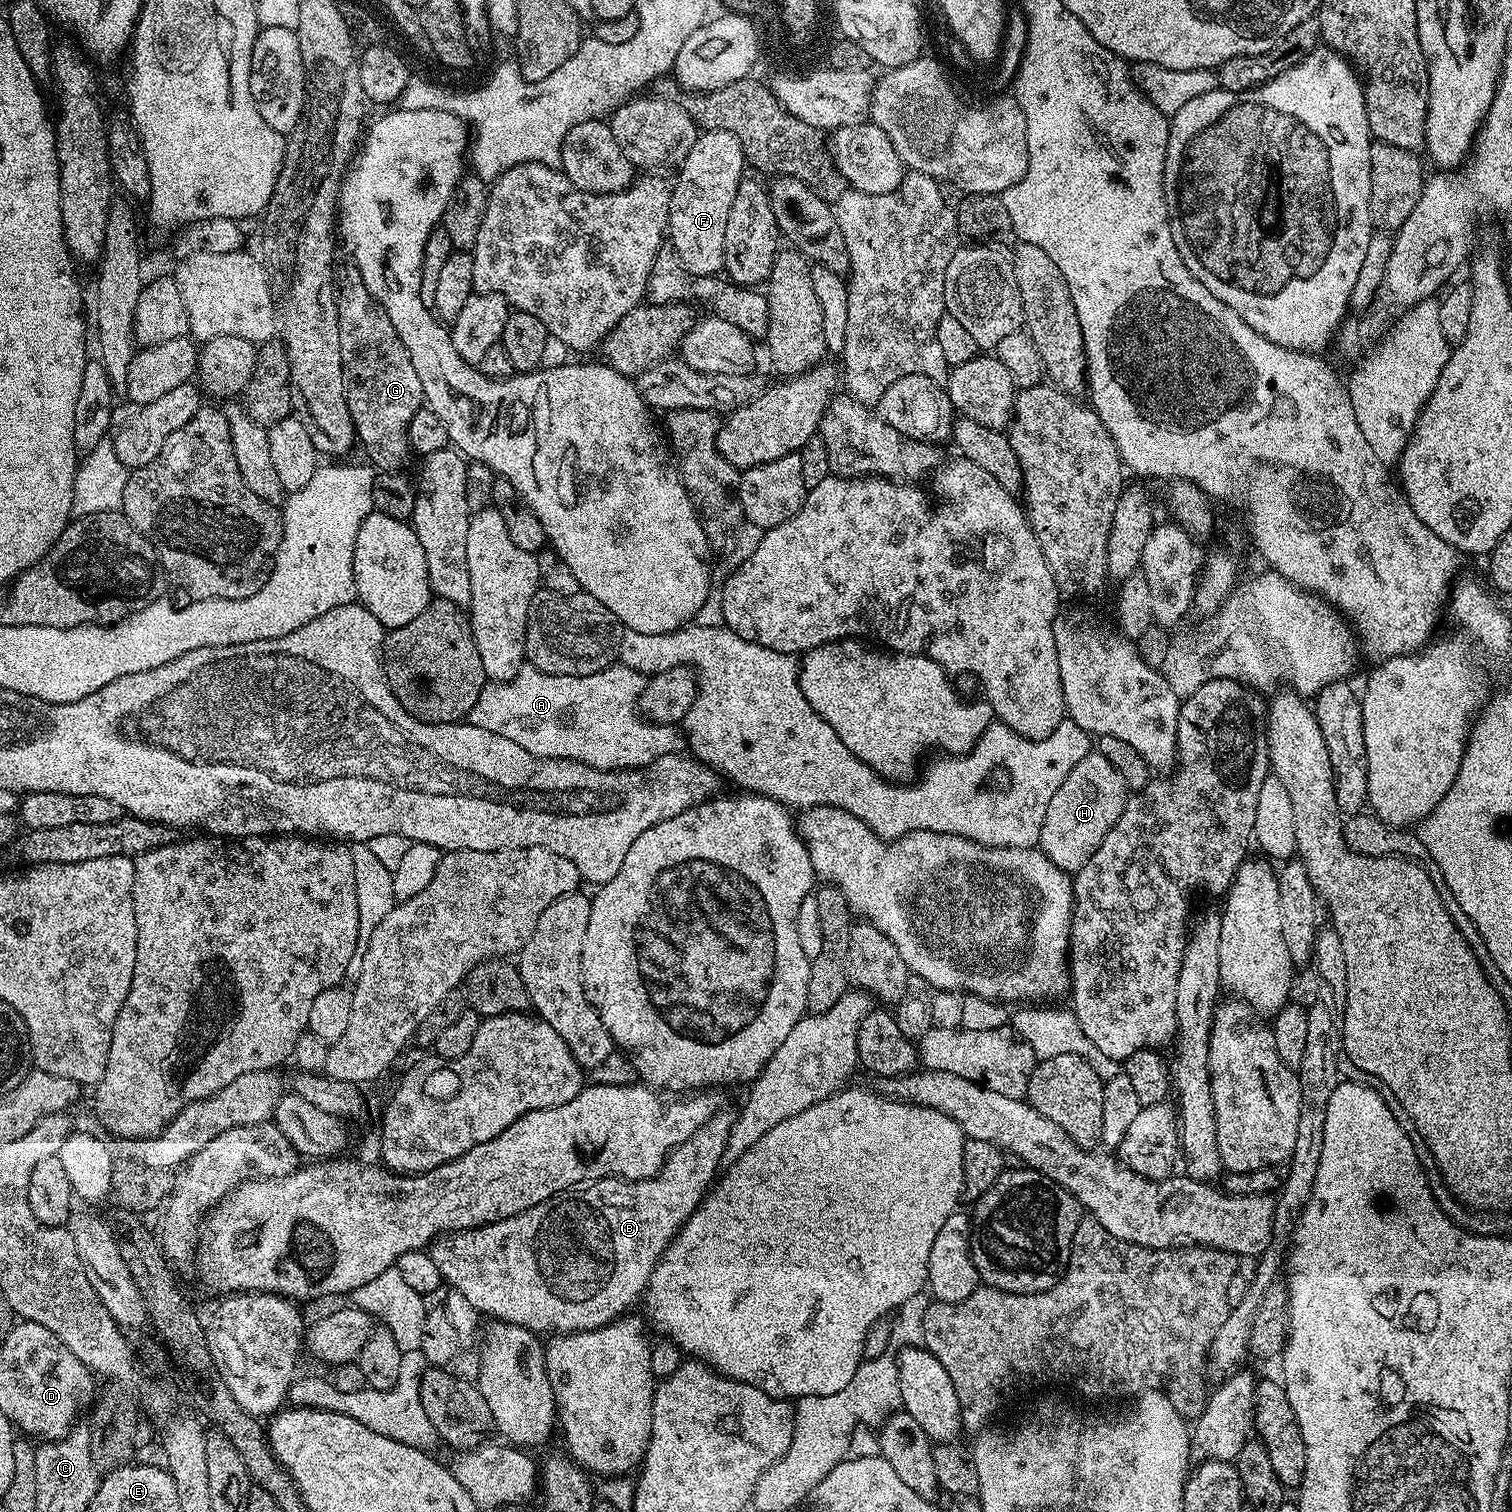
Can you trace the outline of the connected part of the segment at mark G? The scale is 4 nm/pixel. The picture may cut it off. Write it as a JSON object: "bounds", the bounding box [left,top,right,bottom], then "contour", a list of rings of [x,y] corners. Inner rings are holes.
{"bounds":[336,282,424,470],"contour":[[[359,282],[348,284],[338,292],[336,301],[340,327],[340,353],[344,371],[346,402],[356,427],[359,447],[369,456],[376,470],[396,470],[407,456],[410,418],[424,404],[422,381],[410,363],[410,353],[402,346],[398,330],[380,304]]]}

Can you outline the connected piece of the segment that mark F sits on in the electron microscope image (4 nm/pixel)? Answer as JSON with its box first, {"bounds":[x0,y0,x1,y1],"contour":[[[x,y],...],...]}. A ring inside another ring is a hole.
{"bounds":[667,128,746,276],"contour":[[[709,128],[696,137],[694,146],[679,165],[680,177],[672,184],[667,239],[678,258],[692,269],[693,276],[715,276],[724,266],[726,218],[734,194],[745,179],[746,157],[742,142],[721,128]]]}

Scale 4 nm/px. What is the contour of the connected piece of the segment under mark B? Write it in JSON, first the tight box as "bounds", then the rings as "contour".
{"bounds":[430,1110,733,1334],"contour":[[[727,1110],[713,1114],[710,1122],[698,1126],[682,1146],[668,1155],[657,1176],[649,1180],[593,1180],[570,1192],[551,1196],[538,1206],[530,1206],[522,1214],[439,1237],[430,1251],[441,1281],[488,1318],[504,1320],[537,1334],[589,1332],[611,1324],[643,1295],[650,1274],[669,1242],[713,1187],[716,1170],[725,1161],[724,1151],[733,1121],[733,1113]]]}

